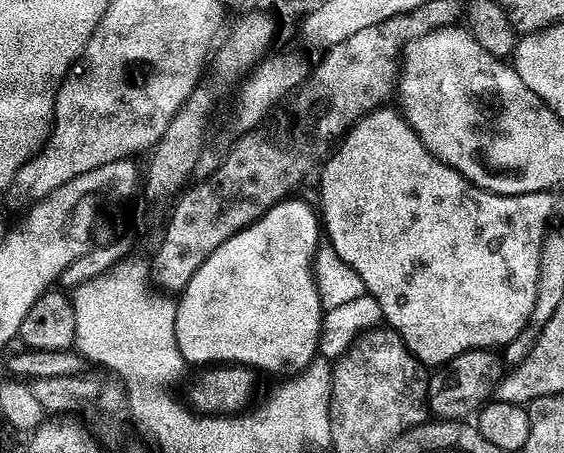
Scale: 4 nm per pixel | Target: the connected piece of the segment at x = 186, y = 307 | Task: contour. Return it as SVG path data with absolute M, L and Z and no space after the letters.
M294 196L289 200L277 202L272 209L262 213L262 217L256 219L251 226L246 226L228 240L224 240L224 244L220 244L220 248L216 248L216 252L212 252L212 256L208 256L208 260L204 260L204 264L200 264L200 268L192 276L192 280L188 280L185 290L181 291L180 297L177 299L174 312L174 335L183 359L187 363L198 362L197 364L241 364L257 368L259 371L290 370L286 372L297 372L307 369L313 363L310 361L318 354L318 333L322 327L324 313L312 271L315 251L320 244L318 234L320 238L320 218L315 207L313 210L308 203L301 202L298 196Z

